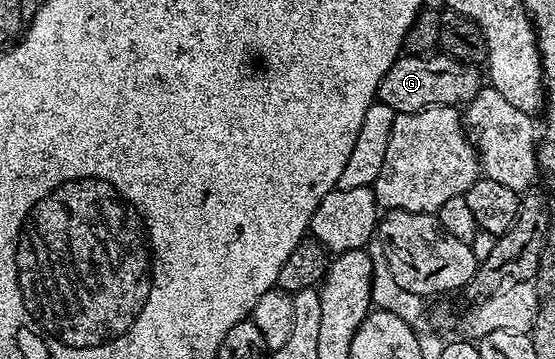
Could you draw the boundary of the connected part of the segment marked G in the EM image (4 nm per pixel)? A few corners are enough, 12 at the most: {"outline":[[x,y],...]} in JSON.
{"outline":[[443,51],[402,55],[376,95],[396,114],[464,107],[481,66]]}

